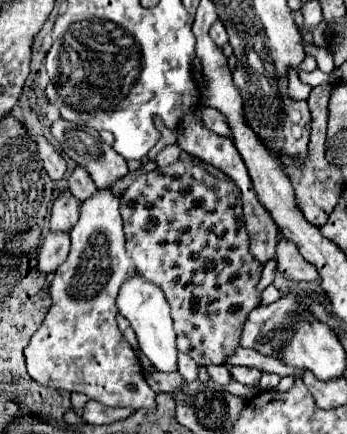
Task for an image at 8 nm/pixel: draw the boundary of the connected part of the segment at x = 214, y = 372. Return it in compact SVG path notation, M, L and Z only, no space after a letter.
M220 364L220 366L206 366L206 370L208 370L210 378L212 378L214 382L218 382L220 386L226 386L226 384L230 382L228 366L224 366L224 364Z

